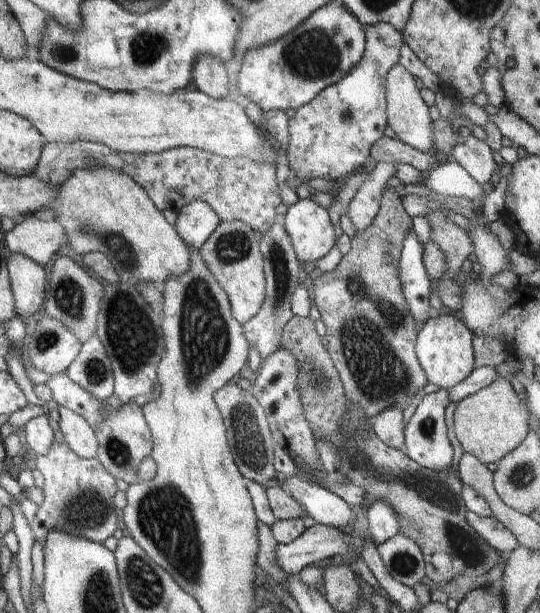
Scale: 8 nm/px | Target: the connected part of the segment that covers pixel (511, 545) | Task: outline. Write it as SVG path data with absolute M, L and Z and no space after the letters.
M471 510L465 512L468 524L492 547L508 556L519 547L517 538L495 516L479 517Z

